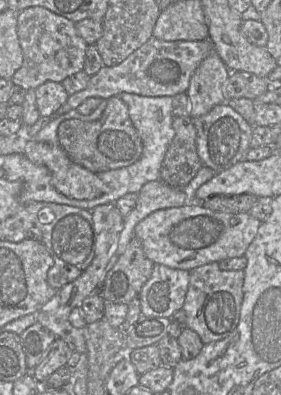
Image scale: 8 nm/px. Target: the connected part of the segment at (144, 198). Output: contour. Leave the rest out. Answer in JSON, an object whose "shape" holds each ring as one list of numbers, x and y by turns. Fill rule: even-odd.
{"shape":[[162,180,146,183,138,192,135,208,124,217,124,227,119,237,117,251,111,257,107,271,125,252,130,241,134,238,135,227,141,220,156,210,181,207,189,203,191,202,187,202,183,190,171,187]]}

